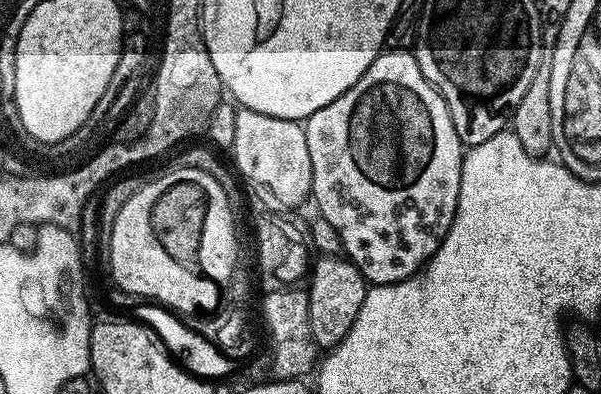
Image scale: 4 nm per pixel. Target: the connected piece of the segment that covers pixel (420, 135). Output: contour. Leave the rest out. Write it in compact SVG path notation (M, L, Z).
M383 50L368 66L368 70L347 92L340 94L328 106L313 112L304 121L308 154L312 158L312 200L318 203L317 211L320 215L336 226L336 234L340 234L342 252L359 268L363 278L371 285L395 284L406 280L410 276L421 273L426 261L431 260L440 246L440 242L448 234L454 221L458 195L460 194L460 174L462 173L462 157L464 145L456 134L456 126L452 126L452 114L444 102L444 98L430 85L428 78L420 70L413 51L410 50Z

